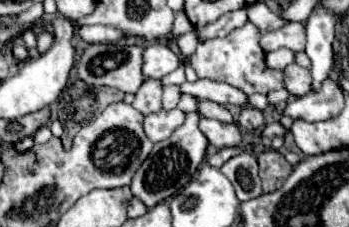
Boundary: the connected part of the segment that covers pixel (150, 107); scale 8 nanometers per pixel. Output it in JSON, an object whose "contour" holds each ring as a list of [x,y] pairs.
{"contour":[[[147,79],[139,91],[135,93],[135,101],[133,101],[133,107],[137,111],[141,111],[143,115],[149,115],[149,113],[155,113],[161,109],[161,83],[157,79]]]}

